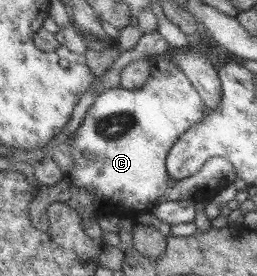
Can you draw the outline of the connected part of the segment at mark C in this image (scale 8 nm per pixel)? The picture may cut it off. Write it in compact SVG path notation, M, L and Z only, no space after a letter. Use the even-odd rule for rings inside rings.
M164 55L150 58L149 77L137 89L113 88L103 90L95 95L93 105L86 113L95 119L95 127L85 127L85 121L77 127L77 133L71 134L73 143L68 146L69 157L73 158L73 169L68 172L71 183L77 187L91 189L93 193L101 193L103 199L109 203L119 203L119 199L129 199L133 203L141 203L141 207L133 209L151 211L155 205L162 201L177 201L191 199L195 202L211 200L219 190L233 183L235 168L227 159L215 156L203 162L201 169L195 174L181 178L171 179L167 175L166 166L163 165L169 148L175 140L188 128L201 121L206 107L191 82L183 72ZM85 151L91 153L93 158L86 159Z

